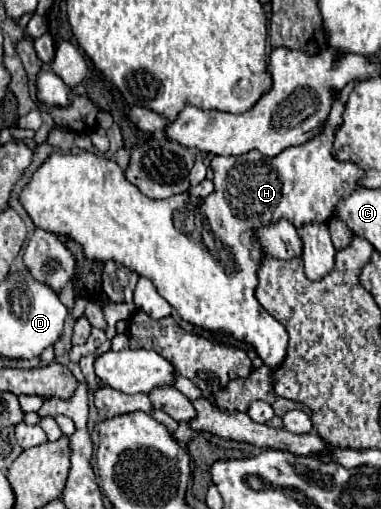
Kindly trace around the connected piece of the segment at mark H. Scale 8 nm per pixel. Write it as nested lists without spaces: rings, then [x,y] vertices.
[[[334,92],[332,110],[320,134],[300,146],[290,146],[282,150],[274,158],[268,158],[256,150],[242,156],[216,156],[212,160],[216,180],[214,192],[206,200],[190,198],[188,192],[184,192],[182,196],[152,200],[126,180],[124,170],[116,162],[106,160],[104,156],[92,152],[52,152],[34,172],[30,182],[22,188],[20,204],[38,228],[74,238],[78,244],[82,244],[86,258],[102,262],[112,260],[124,264],[140,276],[150,278],[158,294],[170,302],[170,306],[182,316],[182,320],[202,326],[206,330],[232,334],[236,340],[252,344],[262,362],[270,368],[276,368],[286,356],[288,332],[260,306],[254,296],[258,282],[254,278],[254,270],[258,270],[258,258],[262,258],[262,250],[254,238],[254,228],[276,222],[280,218],[290,220],[294,226],[328,222],[334,214],[336,202],[358,186],[358,178],[362,178],[362,168],[352,162],[338,162],[332,156],[334,130],[338,128],[338,122],[342,122],[342,110],[344,104],[340,100],[340,92]]]

